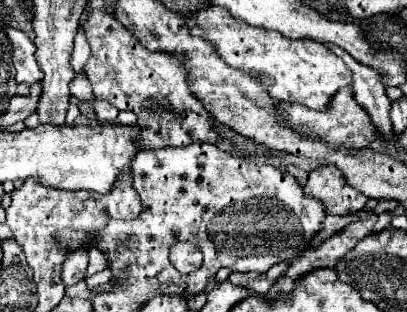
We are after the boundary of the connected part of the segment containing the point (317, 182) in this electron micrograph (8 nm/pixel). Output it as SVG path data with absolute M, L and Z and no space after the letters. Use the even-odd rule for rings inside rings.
M334 165L316 167L308 177L304 193L306 197L324 201L326 213L330 215L360 211L368 201L366 197L362 197L362 193L354 191L354 187L346 185L346 179L342 177L342 173L338 173L338 169L334 169Z

